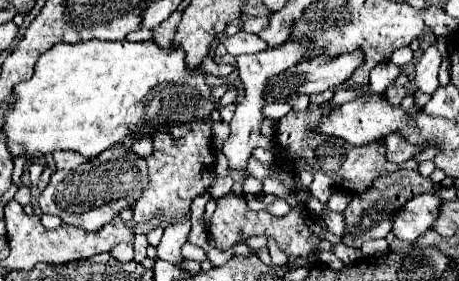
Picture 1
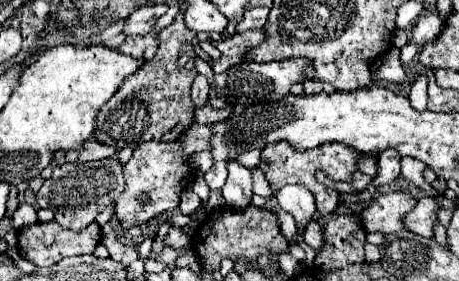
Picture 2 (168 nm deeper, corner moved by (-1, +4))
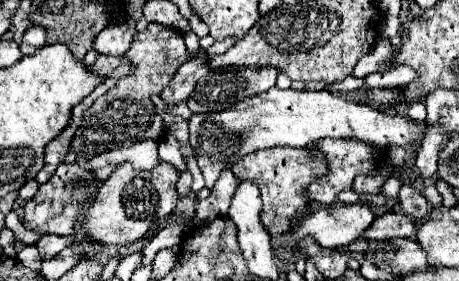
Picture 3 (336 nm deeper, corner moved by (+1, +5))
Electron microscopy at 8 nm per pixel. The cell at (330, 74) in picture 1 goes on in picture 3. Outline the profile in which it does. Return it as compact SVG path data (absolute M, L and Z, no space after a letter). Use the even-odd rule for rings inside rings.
M259 66L215 68L215 70L211 70L211 74L207 78L201 78L197 82L197 88L191 92L187 106L193 114L211 114L211 112L227 110L227 108L239 104L245 98L251 98L255 94L261 94L261 92L267 92L269 88L273 88L277 74L279 74L279 70L273 68L273 66L271 68L269 66L263 66L263 68L259 68Z

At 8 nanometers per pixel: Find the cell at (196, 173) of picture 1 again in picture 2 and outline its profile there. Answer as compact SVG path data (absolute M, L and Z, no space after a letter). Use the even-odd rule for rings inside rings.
M179 141L141 143L133 151L127 165L123 167L123 175L125 175L127 185L125 185L123 195L117 201L113 201L113 207L115 207L117 221L125 229L147 223L149 219L153 219L165 211L173 211L179 205L181 191L191 183L191 167L189 167L189 161L183 159Z

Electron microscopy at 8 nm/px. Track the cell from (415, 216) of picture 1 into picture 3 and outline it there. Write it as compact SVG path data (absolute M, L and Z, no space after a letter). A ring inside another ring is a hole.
M337 204L313 210L295 228L293 238L313 236L323 248L341 248L355 242L375 220L369 204Z

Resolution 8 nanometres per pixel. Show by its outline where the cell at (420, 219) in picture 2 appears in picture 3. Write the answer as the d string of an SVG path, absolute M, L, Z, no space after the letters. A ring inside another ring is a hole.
M387 212L373 220L369 232L363 236L367 240L389 240L389 238L413 238L419 230L419 222L401 212Z

